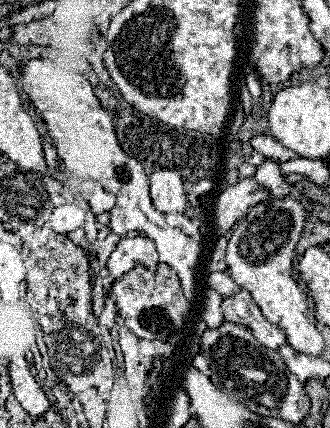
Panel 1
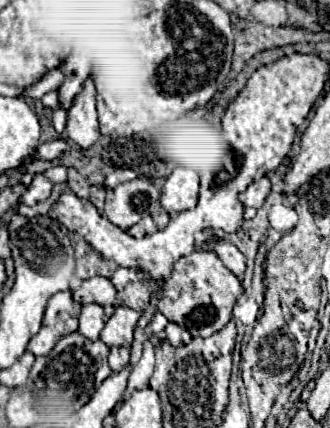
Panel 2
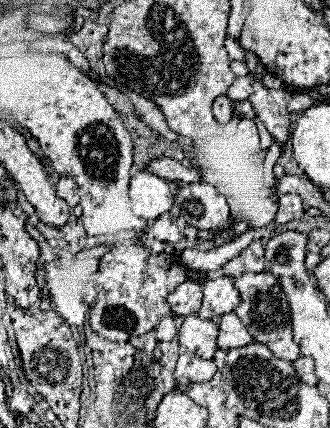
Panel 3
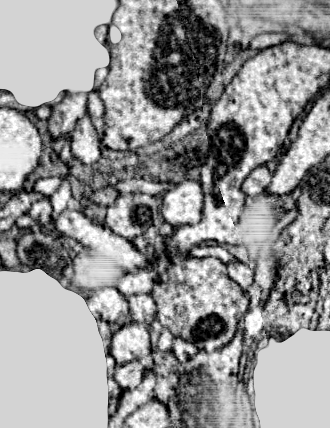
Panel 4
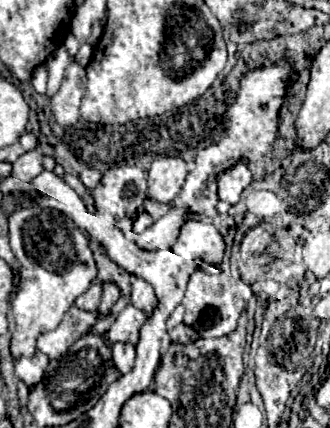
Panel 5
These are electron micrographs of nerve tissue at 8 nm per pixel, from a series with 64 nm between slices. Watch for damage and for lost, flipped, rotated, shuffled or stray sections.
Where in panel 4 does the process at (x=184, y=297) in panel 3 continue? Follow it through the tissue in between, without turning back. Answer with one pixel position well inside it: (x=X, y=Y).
(x=142, y=308)

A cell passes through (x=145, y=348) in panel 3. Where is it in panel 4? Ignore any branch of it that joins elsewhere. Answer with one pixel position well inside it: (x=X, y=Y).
(x=184, y=350)

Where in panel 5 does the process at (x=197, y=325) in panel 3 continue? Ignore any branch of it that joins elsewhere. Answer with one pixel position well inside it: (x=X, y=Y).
(x=126, y=327)

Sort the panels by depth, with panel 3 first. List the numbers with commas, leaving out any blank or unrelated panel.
3, 4, 2, 1, 5

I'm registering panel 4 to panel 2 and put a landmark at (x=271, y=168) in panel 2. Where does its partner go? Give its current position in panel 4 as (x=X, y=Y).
(x=268, y=157)

